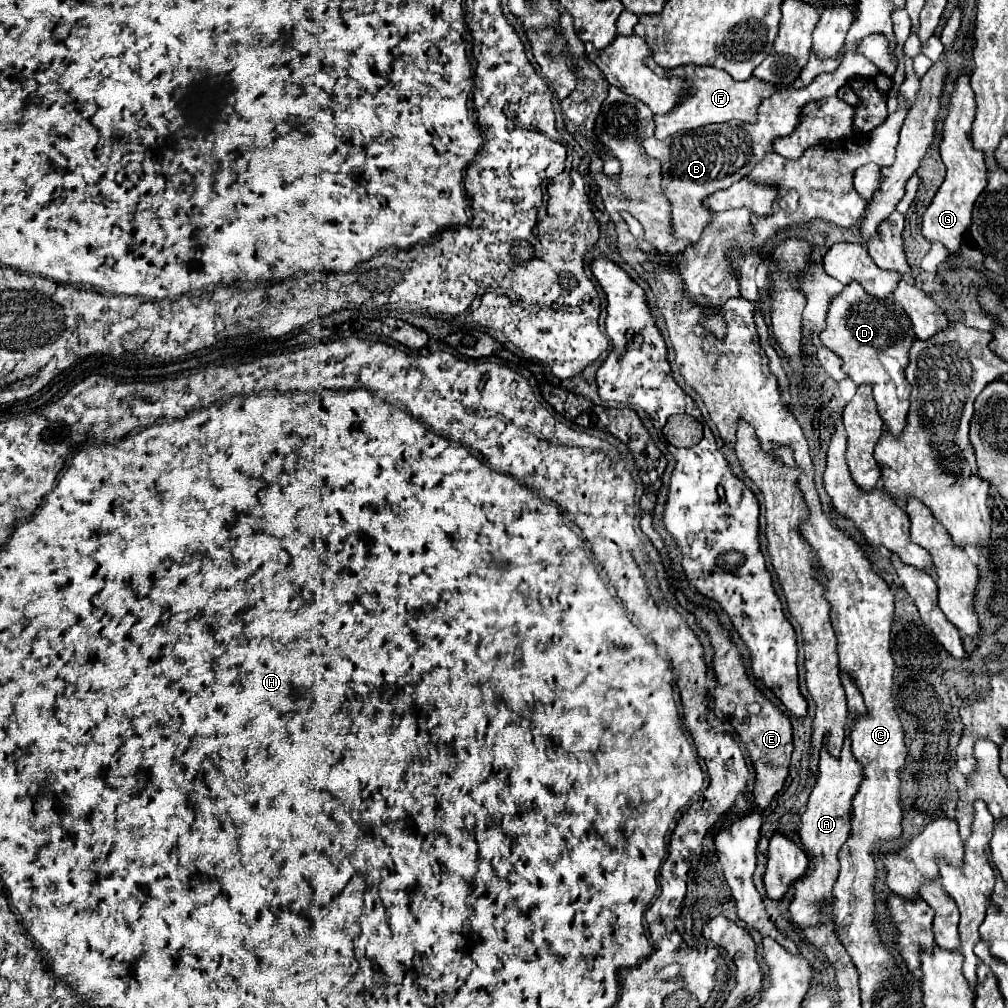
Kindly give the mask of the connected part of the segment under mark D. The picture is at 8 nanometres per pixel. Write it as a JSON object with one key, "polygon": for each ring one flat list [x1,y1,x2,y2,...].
{"polygon":[[850,283,834,297,828,309,828,327,820,333,822,343,842,359,842,371,856,385,872,385,878,411,886,423,886,429,894,437,900,437,910,409,910,383,904,377,904,371,910,363,910,347,916,339,910,317,904,309,894,303,894,299,880,299,864,291,860,283]]}

